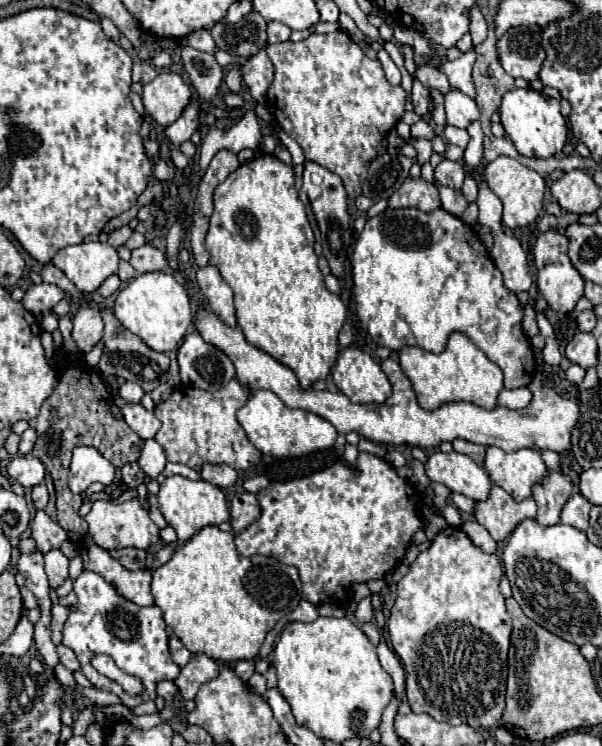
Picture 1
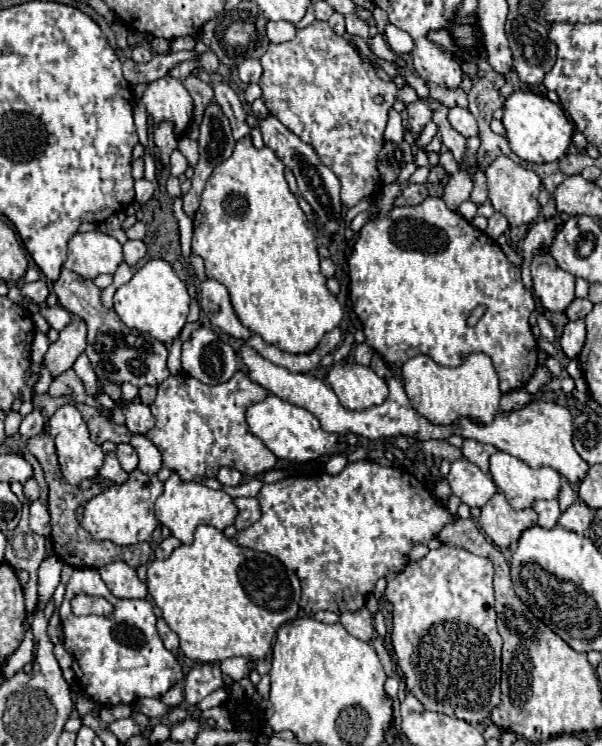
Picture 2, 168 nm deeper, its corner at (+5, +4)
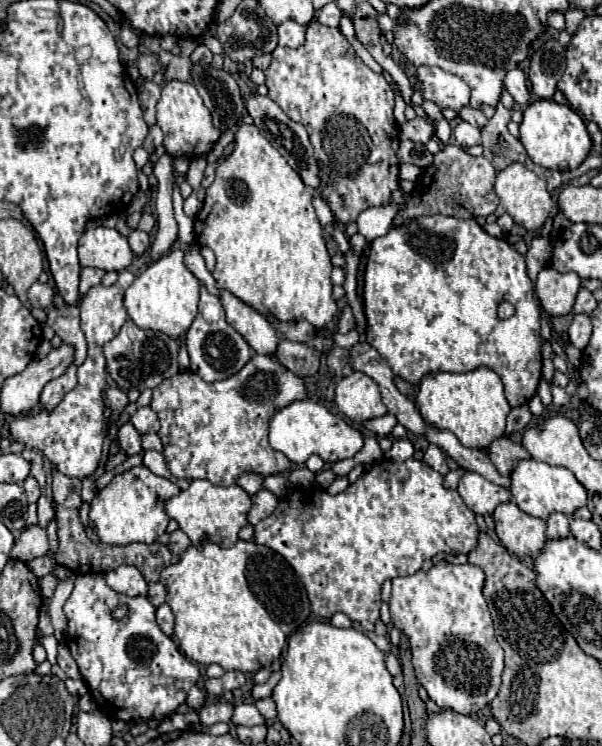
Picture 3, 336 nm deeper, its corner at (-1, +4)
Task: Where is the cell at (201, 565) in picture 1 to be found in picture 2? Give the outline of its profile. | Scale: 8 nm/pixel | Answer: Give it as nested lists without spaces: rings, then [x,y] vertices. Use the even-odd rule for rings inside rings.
[[[200,525],[192,545],[180,545],[168,559],[152,561],[146,585],[152,603],[160,607],[164,621],[178,635],[180,651],[188,659],[200,663],[220,663],[228,657],[248,657],[252,661],[264,659],[270,653],[276,629],[282,623],[296,619],[300,609],[300,581],[294,571],[286,569],[268,553],[238,547],[212,525]]]

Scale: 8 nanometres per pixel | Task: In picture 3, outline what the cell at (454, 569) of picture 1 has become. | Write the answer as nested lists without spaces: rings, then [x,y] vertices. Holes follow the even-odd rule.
[[[436,561],[428,573],[418,571],[392,579],[392,625],[410,641],[412,665],[420,685],[436,705],[462,715],[478,713],[496,697],[504,669],[504,651],[496,641],[482,585],[480,567],[444,561]]]

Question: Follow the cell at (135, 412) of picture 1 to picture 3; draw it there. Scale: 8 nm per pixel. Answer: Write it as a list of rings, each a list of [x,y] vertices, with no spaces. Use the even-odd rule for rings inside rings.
[[[142,407],[134,413],[134,417],[130,419],[134,423],[134,427],[138,429],[138,433],[156,433],[160,429],[160,423],[158,423],[158,415],[150,409],[150,407]]]

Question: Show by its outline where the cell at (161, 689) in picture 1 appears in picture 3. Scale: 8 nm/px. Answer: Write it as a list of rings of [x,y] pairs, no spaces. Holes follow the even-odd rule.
[[[192,687],[190,693],[188,693],[186,703],[188,703],[192,709],[198,711],[198,709],[206,703],[206,693],[204,693],[204,689],[200,689],[200,687]]]

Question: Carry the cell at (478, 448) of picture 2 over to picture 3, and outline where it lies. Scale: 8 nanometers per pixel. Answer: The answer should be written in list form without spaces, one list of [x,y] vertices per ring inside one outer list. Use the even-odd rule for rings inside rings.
[[[508,437],[496,439],[496,441],[488,447],[488,451],[490,451],[490,459],[492,459],[494,467],[496,467],[498,473],[504,475],[504,477],[510,477],[512,469],[518,465],[518,461],[530,459],[530,453],[528,453],[522,445],[510,441]]]

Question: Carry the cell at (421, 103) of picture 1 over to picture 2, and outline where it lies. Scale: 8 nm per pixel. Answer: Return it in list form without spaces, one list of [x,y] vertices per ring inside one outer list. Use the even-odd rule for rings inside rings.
[[[414,101],[408,107],[408,123],[410,123],[410,133],[404,133],[404,141],[408,145],[414,147],[414,141],[418,139],[418,135],[422,133],[422,129],[426,127],[426,123],[432,119],[432,111],[428,109],[428,105],[424,101]]]

